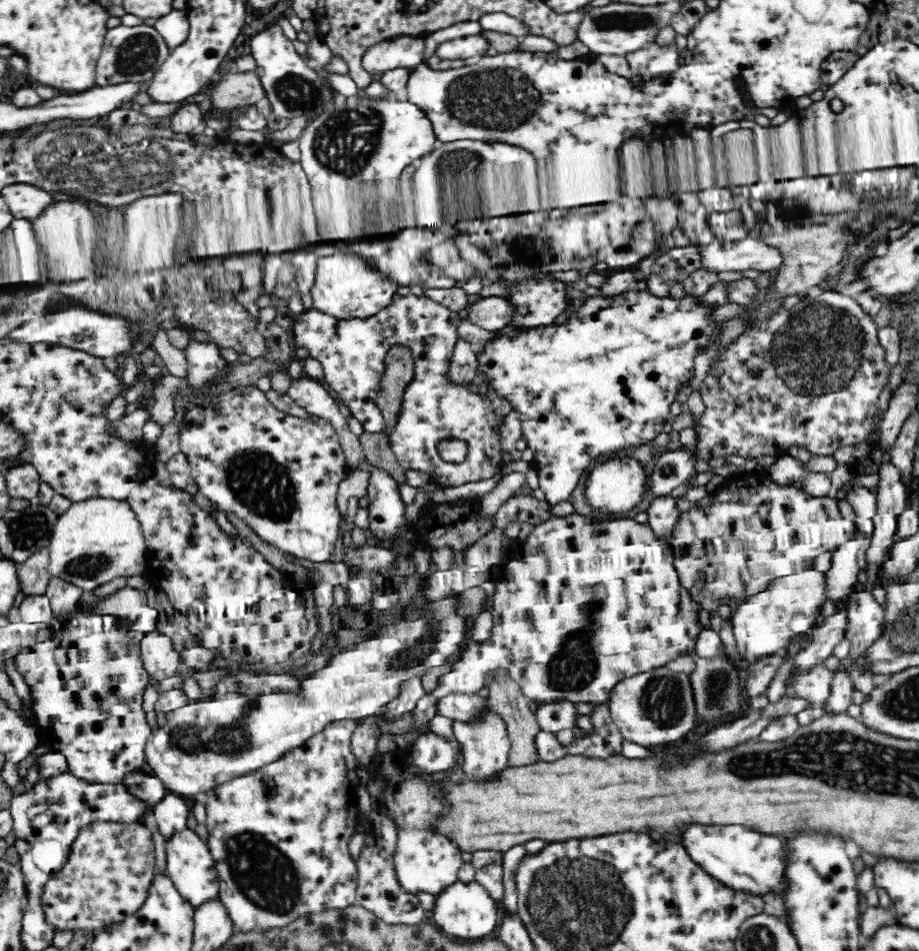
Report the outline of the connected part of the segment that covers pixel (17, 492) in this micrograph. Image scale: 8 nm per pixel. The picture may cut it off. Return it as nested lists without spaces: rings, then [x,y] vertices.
[[[25,462],[13,466],[7,470],[5,477],[8,492],[14,500],[36,499],[41,480],[33,464]]]

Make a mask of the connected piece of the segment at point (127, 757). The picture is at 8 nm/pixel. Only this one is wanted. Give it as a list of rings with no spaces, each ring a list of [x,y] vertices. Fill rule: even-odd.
[[[85,616],[69,620],[50,640],[33,644],[22,648],[20,654],[15,656],[17,670],[24,677],[24,681],[30,689],[32,705],[30,707],[36,729],[39,733],[38,741],[44,742],[48,748],[58,749],[68,759],[69,773],[85,781],[99,783],[102,785],[116,785],[123,782],[127,772],[139,770],[145,761],[145,749],[147,741],[151,736],[151,728],[147,724],[146,712],[142,709],[142,696],[146,692],[146,686],[152,683],[151,674],[143,667],[141,659],[141,640],[143,633],[136,631],[122,631],[116,626],[109,616]],[[64,648],[67,652],[67,662],[58,665],[54,661],[54,650]]]

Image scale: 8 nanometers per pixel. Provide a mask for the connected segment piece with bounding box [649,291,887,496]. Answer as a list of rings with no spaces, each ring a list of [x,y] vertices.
[[[825,291],[813,300],[802,298],[801,301],[790,311],[784,311],[774,316],[767,323],[743,333],[732,343],[721,356],[716,356],[716,362],[712,364],[711,371],[699,389],[700,398],[704,403],[702,416],[692,424],[696,433],[696,450],[684,449],[682,445],[678,450],[665,452],[657,458],[653,471],[650,471],[649,488],[654,494],[670,494],[674,488],[686,482],[688,478],[697,476],[696,464],[698,462],[712,462],[709,458],[725,458],[726,456],[742,456],[742,458],[758,458],[759,456],[772,455],[781,457],[787,454],[790,444],[802,444],[811,454],[822,454],[831,456],[838,448],[854,446],[867,439],[872,431],[873,418],[879,406],[879,396],[886,385],[887,366],[884,361],[884,349],[880,346],[877,337],[877,327],[873,318],[863,307],[862,299],[838,293],[836,291]]]

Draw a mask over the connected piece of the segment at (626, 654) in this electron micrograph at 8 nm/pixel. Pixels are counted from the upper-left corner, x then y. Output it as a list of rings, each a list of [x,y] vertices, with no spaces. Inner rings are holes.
[[[573,513],[570,516],[564,516],[564,518],[551,517],[536,525],[528,537],[522,541],[518,556],[508,557],[503,563],[502,577],[495,582],[494,592],[489,598],[491,611],[494,615],[491,637],[477,645],[472,644],[470,640],[461,661],[458,661],[448,674],[441,677],[439,685],[431,693],[427,693],[422,700],[418,701],[417,707],[414,709],[417,714],[415,729],[420,724],[425,727],[426,723],[438,714],[439,702],[448,694],[481,694],[483,692],[482,674],[496,666],[507,667],[508,670],[511,670],[511,675],[519,683],[526,698],[535,700],[539,705],[554,705],[556,702],[566,701],[572,702],[572,704],[586,702],[586,704],[598,706],[610,700],[612,690],[624,679],[665,667],[668,662],[676,660],[678,656],[694,658],[697,654],[696,641],[701,626],[698,617],[699,603],[691,597],[688,589],[681,585],[674,559],[674,547],[671,540],[660,539],[649,525],[638,524],[632,517],[620,520],[598,520]]]

